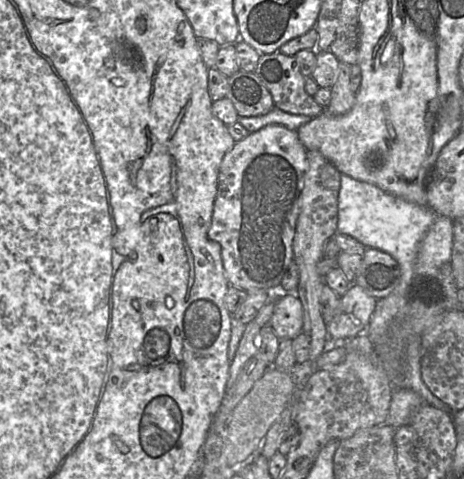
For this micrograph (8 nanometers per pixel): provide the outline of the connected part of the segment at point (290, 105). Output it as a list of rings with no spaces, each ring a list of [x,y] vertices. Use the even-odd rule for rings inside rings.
[[[276,52],[261,55],[254,73],[271,94],[275,108],[312,119],[323,113],[323,107],[307,94],[305,78],[294,56]]]

